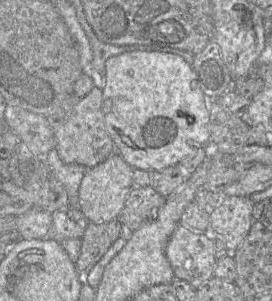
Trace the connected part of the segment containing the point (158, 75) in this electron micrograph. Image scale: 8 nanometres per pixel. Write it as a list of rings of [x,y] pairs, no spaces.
[[[124,52],[105,62],[105,85],[102,98],[112,100],[111,109],[104,114],[105,126],[119,154],[132,168],[162,170],[210,142],[207,98],[197,77],[182,57],[162,52]]]

